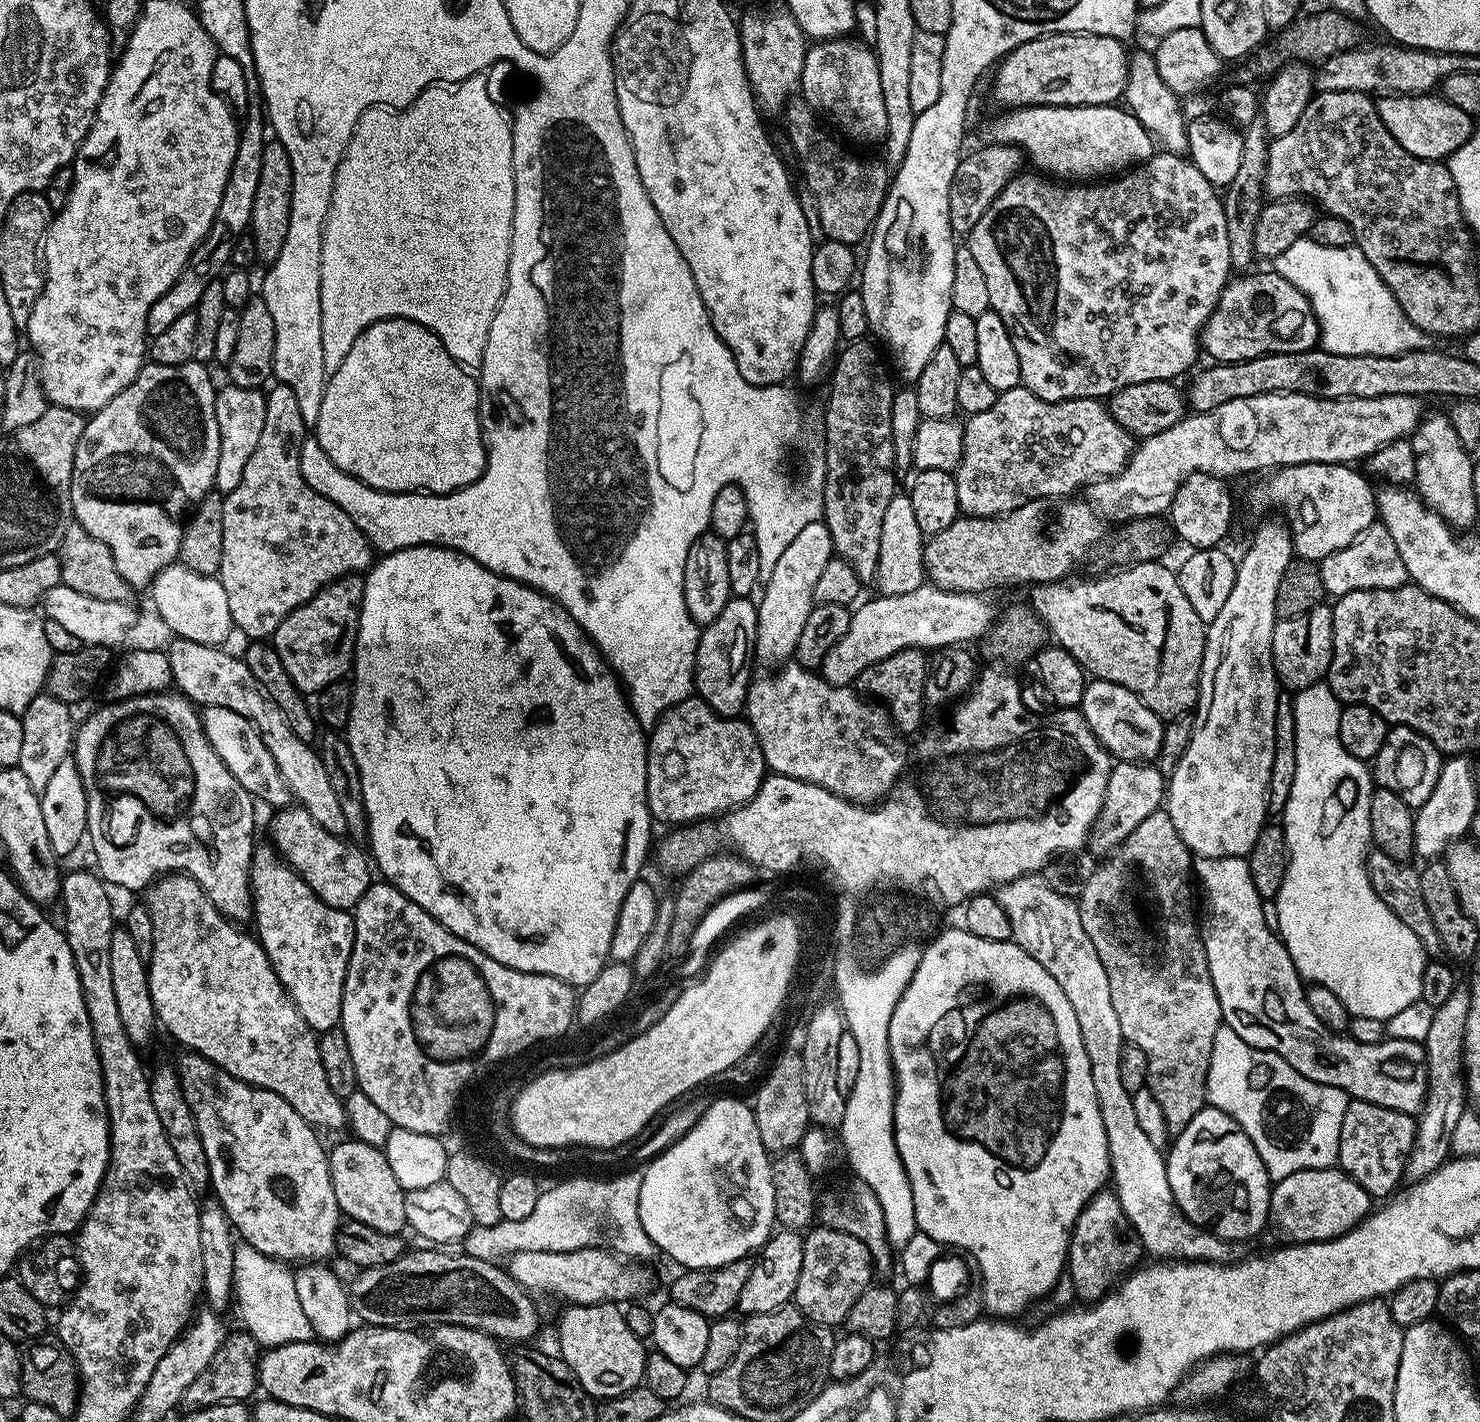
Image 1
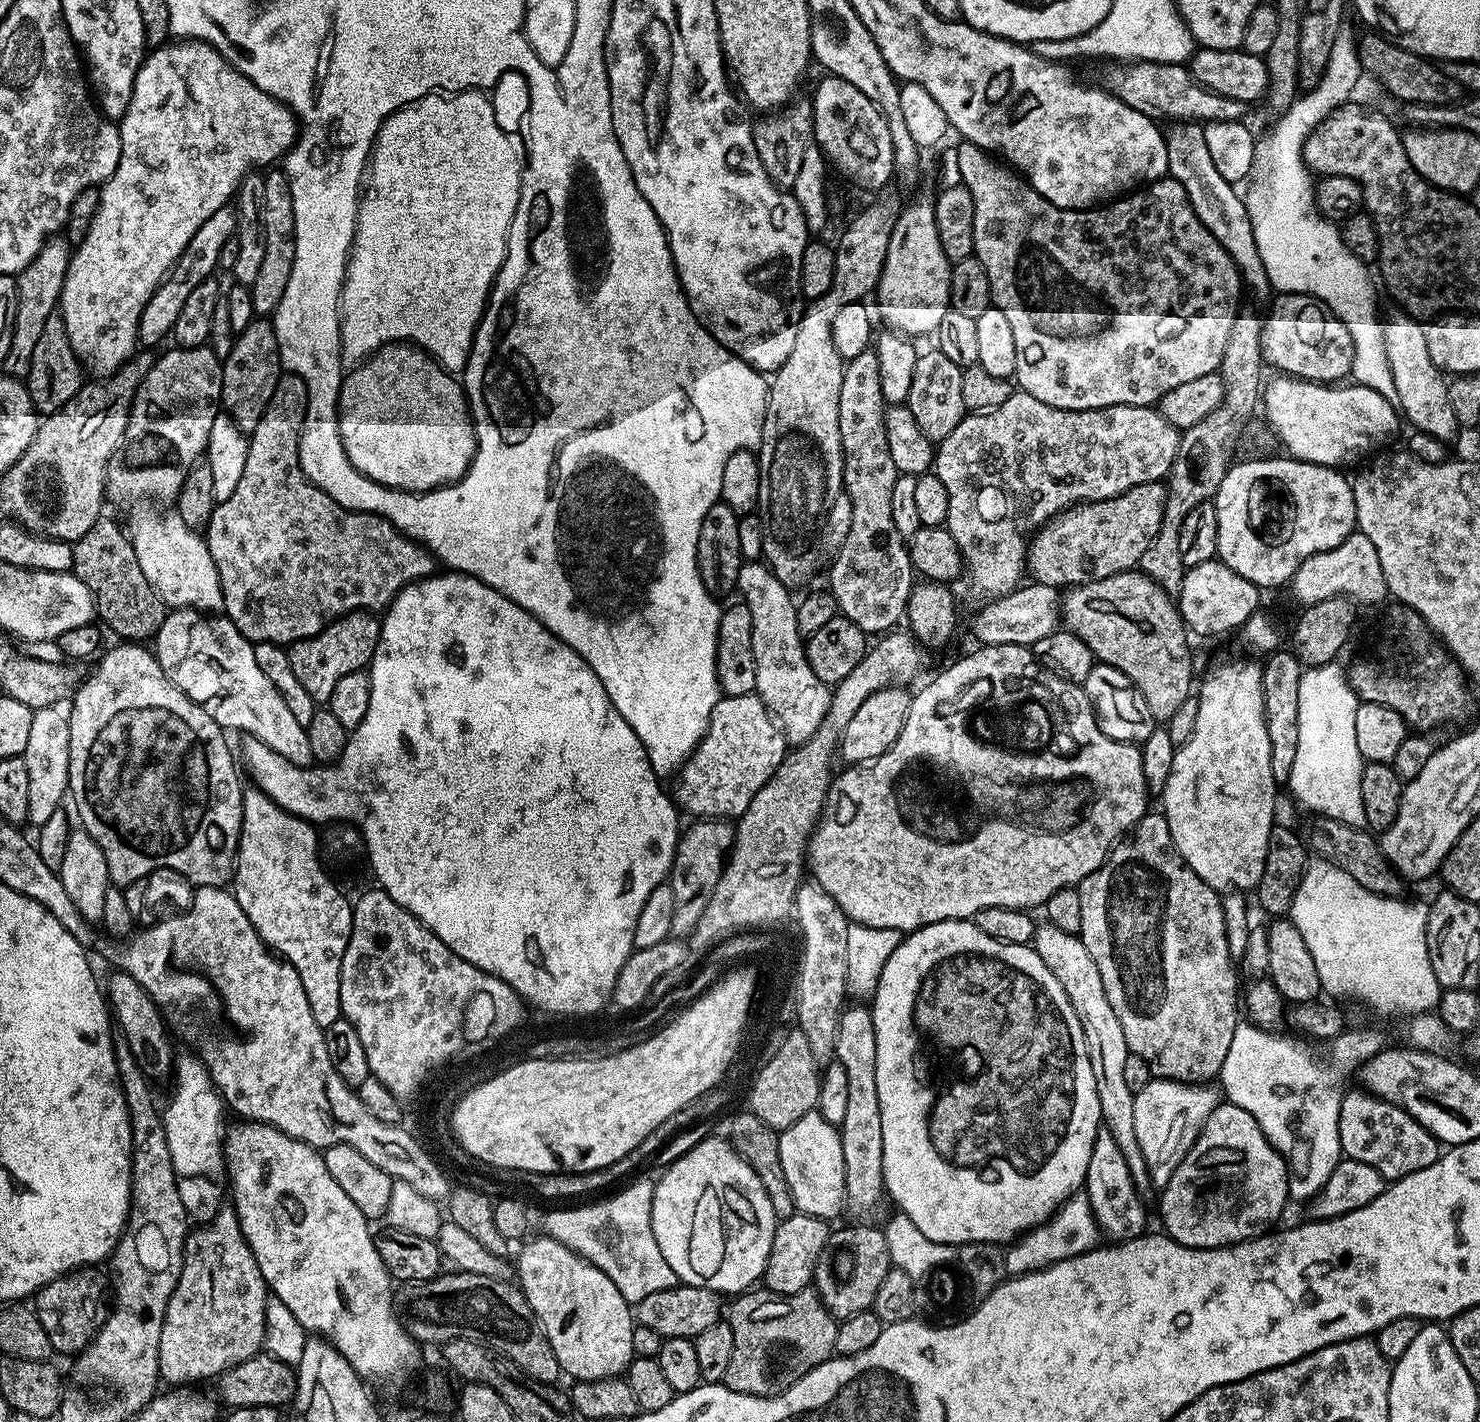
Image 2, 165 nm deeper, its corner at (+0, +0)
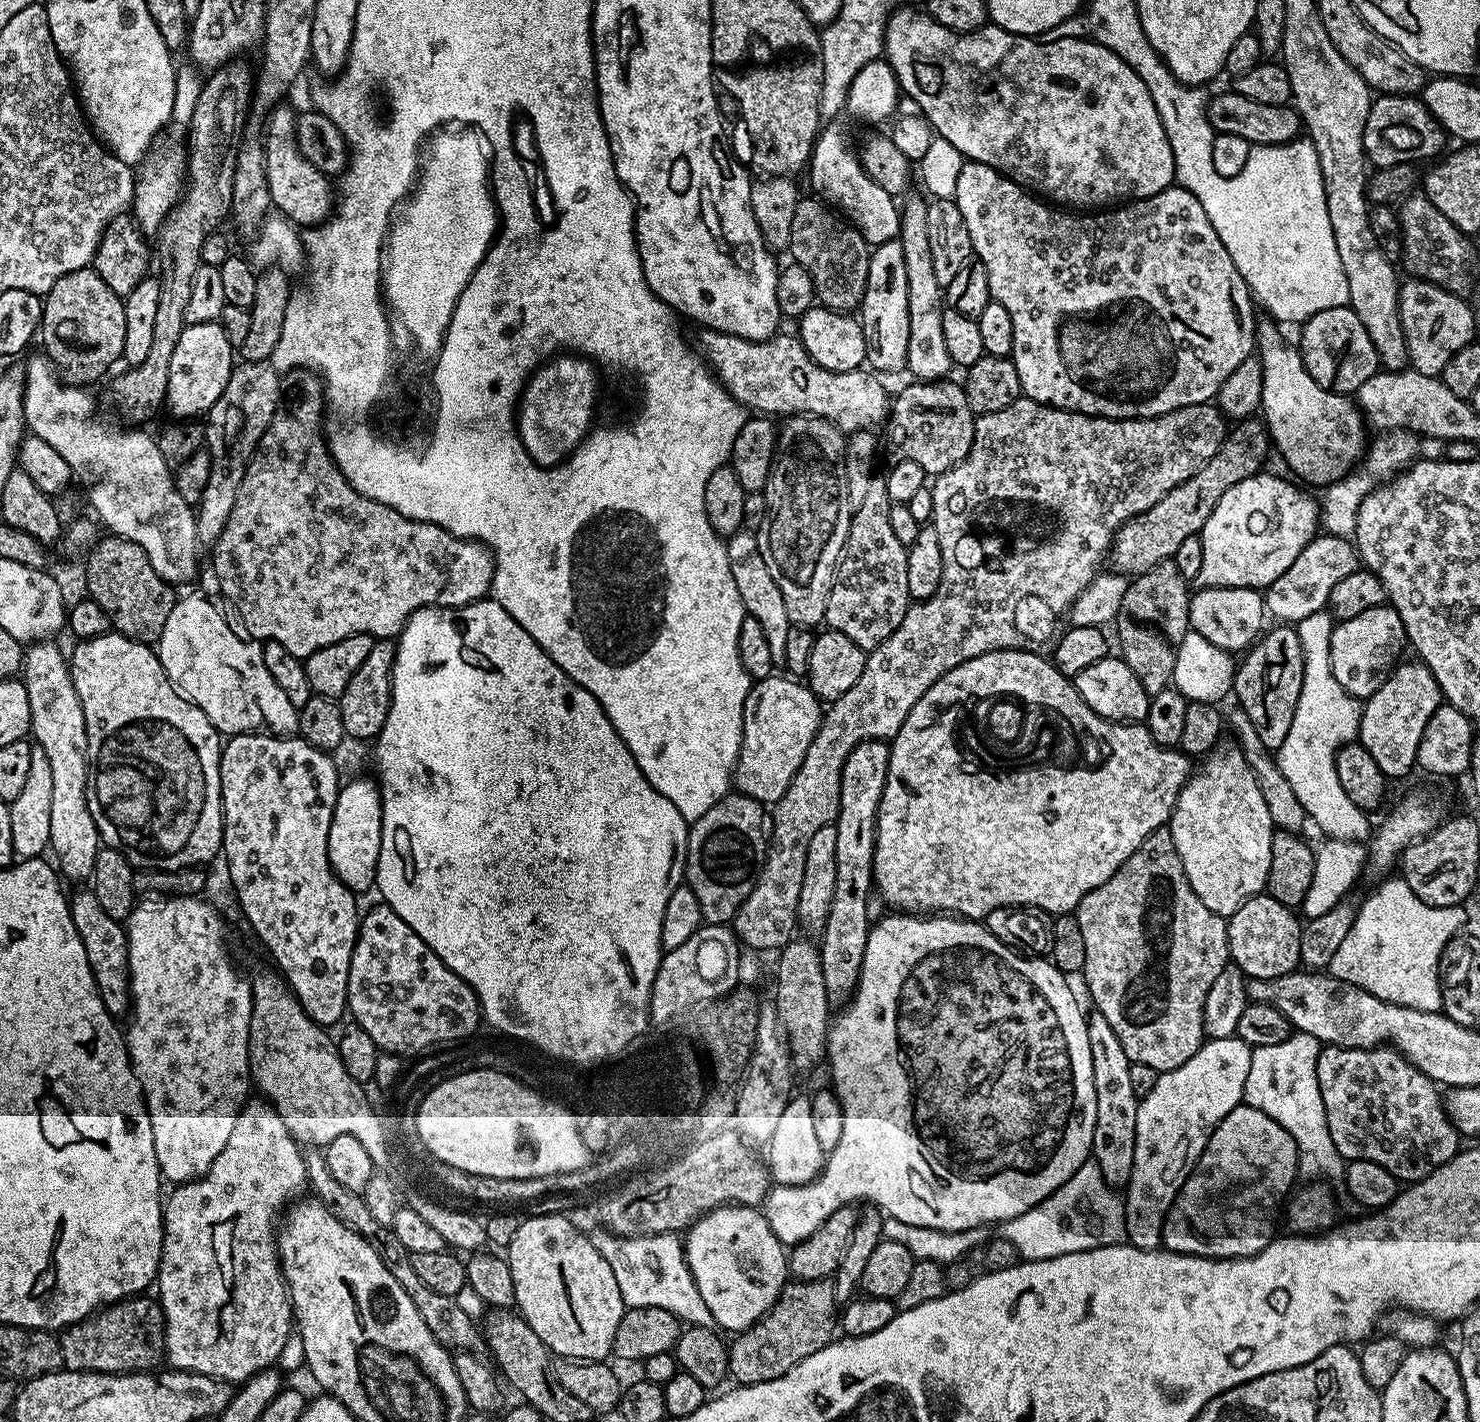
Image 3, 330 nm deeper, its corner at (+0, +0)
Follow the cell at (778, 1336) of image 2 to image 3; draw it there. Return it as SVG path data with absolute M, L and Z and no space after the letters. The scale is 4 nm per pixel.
M831 1279L785 1283L768 1313L757 1324L752 1324L746 1331L739 1333L733 1339L736 1341L731 1341L728 1350L731 1379L743 1386L782 1378L782 1374L798 1366L798 1362L810 1358L810 1354L818 1354L818 1350L832 1343L837 1328L836 1286Z

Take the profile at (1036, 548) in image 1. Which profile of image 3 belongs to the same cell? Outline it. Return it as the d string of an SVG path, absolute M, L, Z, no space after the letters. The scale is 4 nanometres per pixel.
M1249 418L1239 421L1233 428L1236 429L1225 435L1218 454L1214 454L1198 474L1174 486L1166 498L1154 502L1150 510L1130 518L1117 530L1110 549L1110 564L1112 560L1111 567L1115 571L1129 578L1141 576L1146 570L1158 566L1158 562L1173 559L1182 541L1200 535L1202 526L1206 526L1206 518L1210 518L1214 506L1218 506L1218 498L1222 498L1230 486L1238 486L1242 478L1257 475L1265 467L1270 437L1264 420Z

